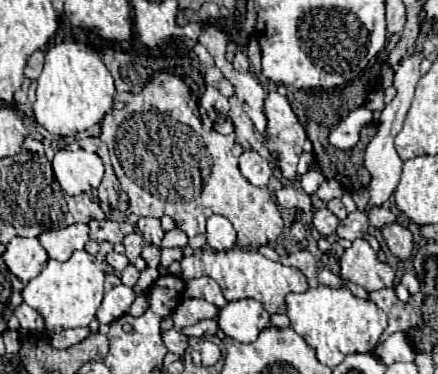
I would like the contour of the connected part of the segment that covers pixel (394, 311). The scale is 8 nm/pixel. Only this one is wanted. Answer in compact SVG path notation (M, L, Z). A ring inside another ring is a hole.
M341 278L341 284L343 284L345 288L349 288L355 296L367 298L367 300L375 302L375 304L389 316L389 328L383 332L381 340L389 338L389 336L391 336L393 332L397 332L397 330L407 332L409 328L417 326L417 312L415 312L415 308L413 308L411 304L403 304L403 302L395 296L393 288L383 288L383 290L377 290L377 292L371 292L371 294L369 294L369 292L365 292L361 286L357 286L357 284L353 284L353 282L347 282L345 278Z

